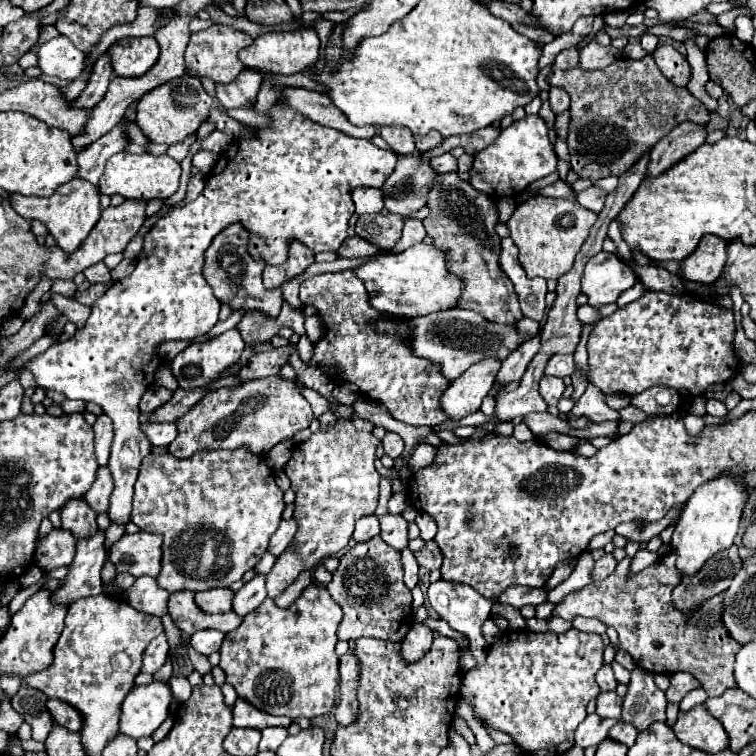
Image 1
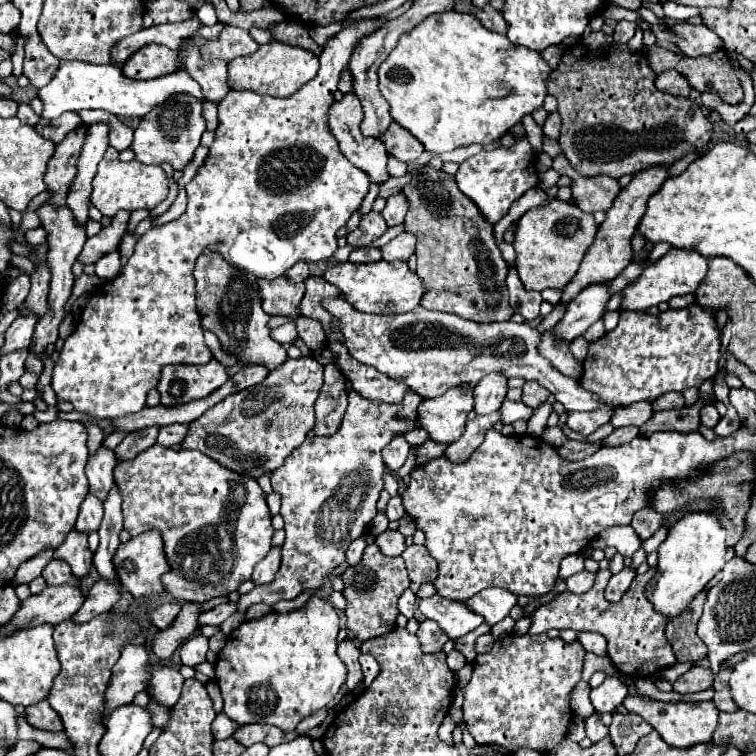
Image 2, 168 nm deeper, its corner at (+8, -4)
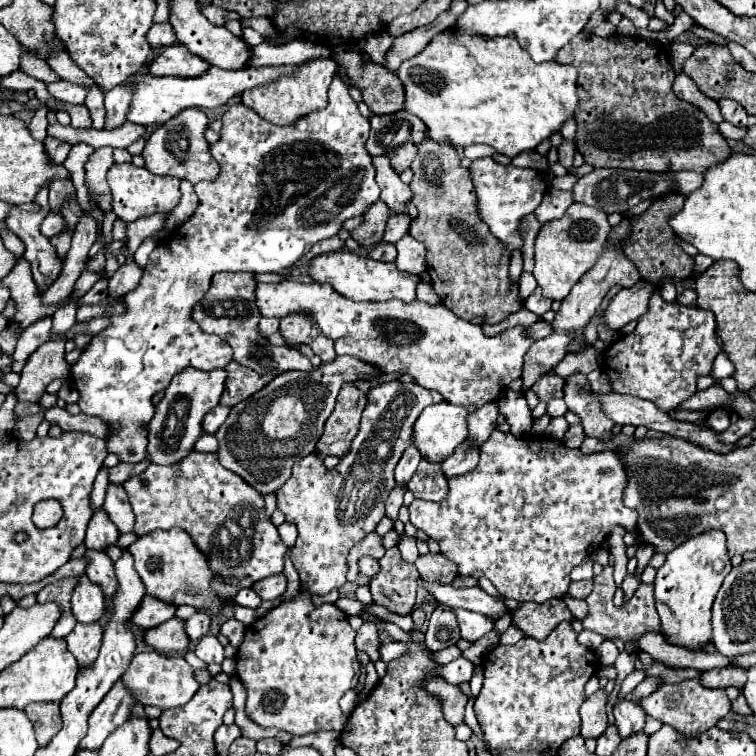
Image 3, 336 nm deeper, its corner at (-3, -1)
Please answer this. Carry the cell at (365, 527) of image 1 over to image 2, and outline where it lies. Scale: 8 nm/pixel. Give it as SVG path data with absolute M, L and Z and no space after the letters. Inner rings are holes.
M361 535L359 539L355 539L355 541L349 545L349 549L347 549L347 563L349 563L349 565L355 565L355 563L361 559L363 549L367 547L365 539L367 539L367 535Z

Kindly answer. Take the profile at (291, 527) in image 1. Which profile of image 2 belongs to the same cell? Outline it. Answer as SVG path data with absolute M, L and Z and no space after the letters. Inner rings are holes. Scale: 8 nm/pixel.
M271 547L269 553L265 555L265 559L261 559L255 565L255 571L251 575L251 579L255 581L255 585L263 585L273 581L277 569L279 569L279 561L281 561L281 547Z

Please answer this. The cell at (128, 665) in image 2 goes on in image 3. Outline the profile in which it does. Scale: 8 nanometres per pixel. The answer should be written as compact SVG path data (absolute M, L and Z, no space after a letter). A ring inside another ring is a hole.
M116 682L116 686L112 686L112 694L108 694L108 698L104 698L104 702L100 702L96 710L92 710L88 732L80 740L78 750L98 750L108 734L112 734L130 718L130 708L134 704L136 700L132 700L132 696L120 686L120 682Z

